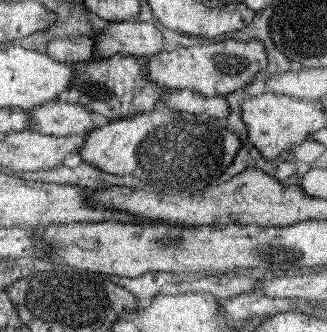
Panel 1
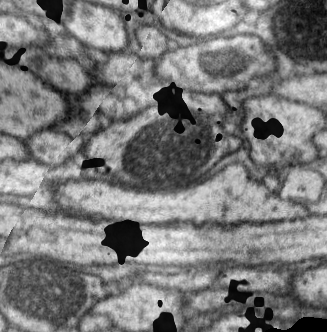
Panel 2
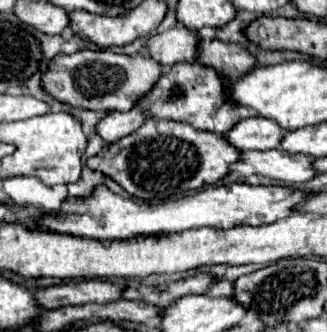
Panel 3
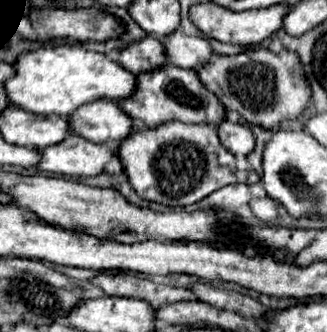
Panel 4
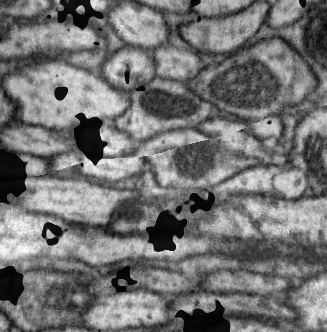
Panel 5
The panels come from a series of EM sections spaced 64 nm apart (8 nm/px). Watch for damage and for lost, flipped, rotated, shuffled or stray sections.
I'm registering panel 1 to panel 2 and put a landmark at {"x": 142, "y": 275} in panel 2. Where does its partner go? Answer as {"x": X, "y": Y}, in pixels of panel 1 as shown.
{"x": 164, "y": 280}

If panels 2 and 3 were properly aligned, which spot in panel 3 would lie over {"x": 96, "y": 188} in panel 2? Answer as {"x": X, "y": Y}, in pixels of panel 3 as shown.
{"x": 230, "y": 193}

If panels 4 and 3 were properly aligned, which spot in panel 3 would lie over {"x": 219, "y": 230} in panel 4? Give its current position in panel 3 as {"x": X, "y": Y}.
{"x": 110, "y": 222}

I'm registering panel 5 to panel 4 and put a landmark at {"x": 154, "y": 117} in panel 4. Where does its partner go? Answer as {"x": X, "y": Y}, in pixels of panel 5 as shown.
{"x": 135, "y": 132}

